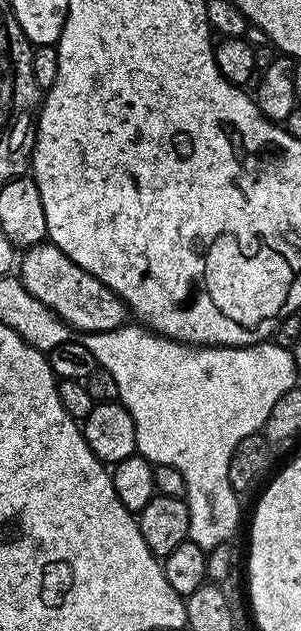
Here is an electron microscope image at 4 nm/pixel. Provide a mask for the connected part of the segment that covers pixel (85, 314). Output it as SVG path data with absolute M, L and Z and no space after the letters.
M39 244L29 247L23 254L26 254L20 258L20 279L23 288L41 304L53 310L75 331L91 334L127 325L128 311L120 296L116 296L116 292L112 292L112 288L105 286L99 278L84 272L80 264L68 260L68 256L60 252L60 248L52 244Z

